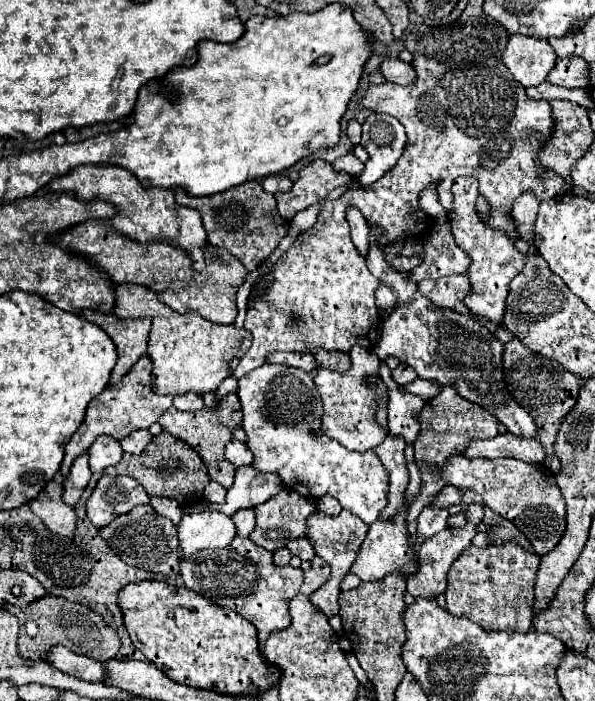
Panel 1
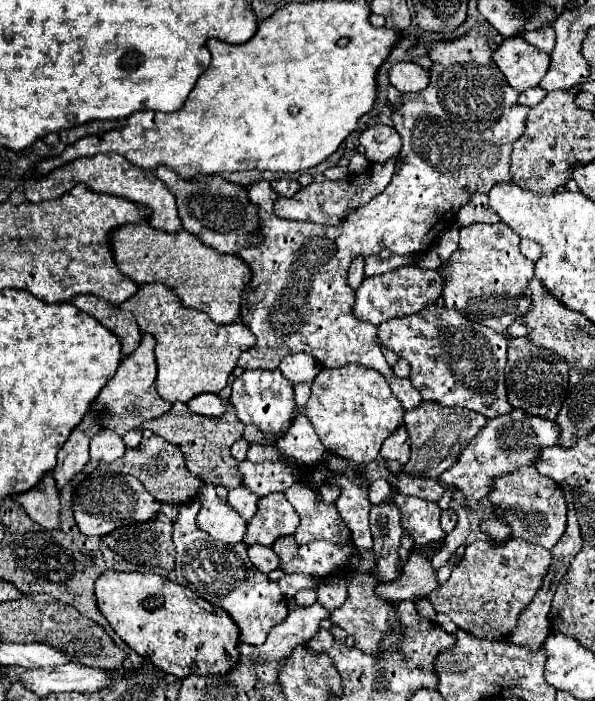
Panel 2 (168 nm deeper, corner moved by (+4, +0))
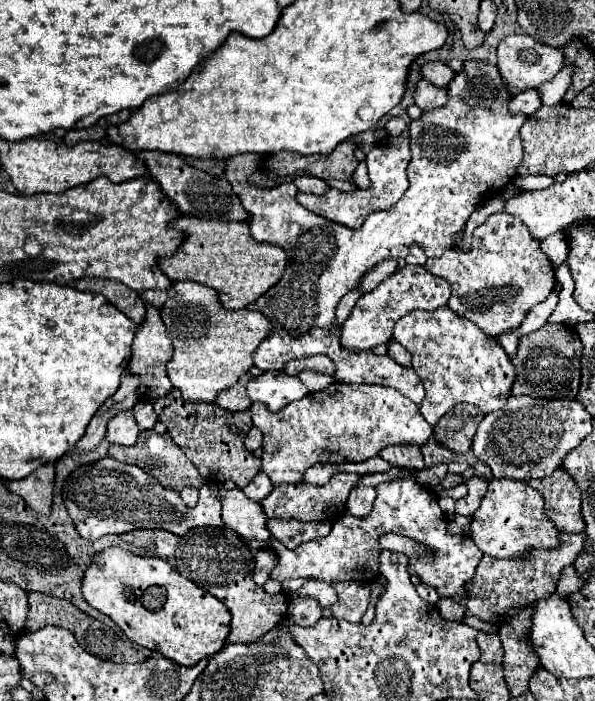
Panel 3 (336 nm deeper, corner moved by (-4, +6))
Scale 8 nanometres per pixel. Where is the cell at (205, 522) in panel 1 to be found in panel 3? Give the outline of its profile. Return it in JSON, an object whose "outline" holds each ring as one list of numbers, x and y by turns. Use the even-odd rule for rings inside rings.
{"outline":[[221,483,217,485,217,493,221,499,221,519,227,529,233,529,247,541,269,541,271,533,265,527,265,515,259,503,245,497,245,493,235,489,225,489]]}

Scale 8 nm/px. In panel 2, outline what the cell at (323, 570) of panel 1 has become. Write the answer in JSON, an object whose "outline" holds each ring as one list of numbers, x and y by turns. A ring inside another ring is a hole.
{"outline":[[303,589,293,599,295,599,297,607,309,607,309,605,315,605,317,593,315,593,315,589]]}

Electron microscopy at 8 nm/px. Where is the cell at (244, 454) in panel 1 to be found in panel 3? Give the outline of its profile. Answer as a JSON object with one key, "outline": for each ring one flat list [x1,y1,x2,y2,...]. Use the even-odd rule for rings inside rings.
{"outline":[[253,427,251,431,249,431,249,435,247,435,247,439,245,439,245,447,247,447,247,451,255,451,255,449,259,449,261,447,261,433,259,433,259,429,257,427]]}

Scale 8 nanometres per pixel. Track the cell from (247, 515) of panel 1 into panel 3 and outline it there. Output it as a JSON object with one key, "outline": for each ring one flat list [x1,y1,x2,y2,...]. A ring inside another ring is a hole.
{"outline":[[261,471,245,489,243,489,243,493,251,499,251,501,263,501,269,493,273,491,273,483,267,479,267,475]]}

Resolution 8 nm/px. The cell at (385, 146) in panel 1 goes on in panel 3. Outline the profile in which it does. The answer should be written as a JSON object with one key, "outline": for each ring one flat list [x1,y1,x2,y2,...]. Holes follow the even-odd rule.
{"outline":[[399,117,389,119,389,121,387,121,387,125,385,125,385,131,387,131,387,135,389,135,389,137,399,137,405,129,407,129,407,123,405,123,403,119,399,119]]}

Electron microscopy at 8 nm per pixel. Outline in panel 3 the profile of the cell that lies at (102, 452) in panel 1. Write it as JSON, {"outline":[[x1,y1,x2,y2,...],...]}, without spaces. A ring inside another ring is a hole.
{"outline":[[121,411,117,413,109,425,107,425,107,435,105,439,109,443,115,443,115,445,125,445,125,447,131,447,135,445,137,441,137,435,139,435,139,427,133,419,133,411]]}

